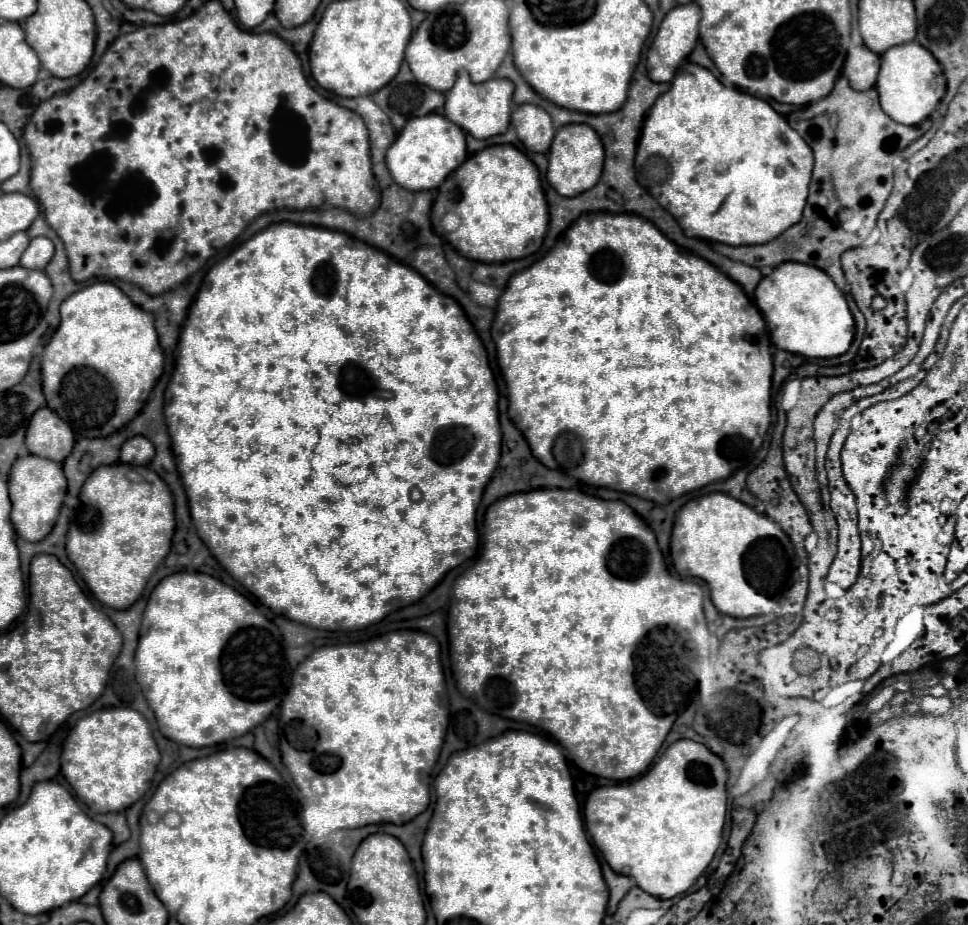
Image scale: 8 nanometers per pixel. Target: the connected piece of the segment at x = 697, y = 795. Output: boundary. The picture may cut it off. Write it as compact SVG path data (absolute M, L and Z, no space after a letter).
M677 740L643 776L631 782L601 786L589 794L583 810L587 832L617 874L631 876L639 888L655 898L673 898L695 884L719 848L727 810L725 780L727 768L719 756L699 742Z

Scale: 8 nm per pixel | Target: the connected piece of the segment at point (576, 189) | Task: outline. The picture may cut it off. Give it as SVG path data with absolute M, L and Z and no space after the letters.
M567 124L557 130L555 140L549 148L549 170L547 180L561 196L577 196L599 182L603 170L603 144L597 132L587 124Z

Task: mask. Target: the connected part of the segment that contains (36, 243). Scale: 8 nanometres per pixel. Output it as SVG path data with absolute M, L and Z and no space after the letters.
M37 236L37 238L31 238L19 264L23 268L43 270L47 266L47 262L51 260L51 256L53 256L53 242L45 236Z

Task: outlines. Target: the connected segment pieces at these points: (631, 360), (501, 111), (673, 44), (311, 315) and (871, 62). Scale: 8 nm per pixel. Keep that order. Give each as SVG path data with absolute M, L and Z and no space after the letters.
M593 212L593 214L581 214L557 240L555 248L552 248L545 258L541 258L539 262L535 262L533 266L511 276L503 296L499 298L499 306L497 306L497 314L493 320L493 340L497 344L497 358L499 358L499 366L501 372L505 376L507 382L507 392L509 392L509 418L513 420L513 424L521 430L521 434L525 436L525 440L529 442L533 454L547 466L553 470L561 470L567 476L573 476L581 482L593 484L593 486L607 486L611 490L619 490L619 492L629 492L647 500L653 500L657 504L661 502L669 502L685 492L697 490L705 484L711 484L715 480L725 480L729 478L735 470L739 470L741 466L745 466L747 462L753 460L755 452L759 450L765 432L769 428L771 422L771 374L773 374L773 360L771 360L771 340L769 340L769 332L767 332L767 324L763 320L763 314L757 310L757 306L745 296L745 292L739 288L739 284L735 284L735 280L731 280L727 274L719 272L719 268L715 268L713 264L709 264L707 260L689 254L689 258L685 254L681 254L681 250L669 240L665 238L649 220L635 216L635 214L611 214L611 212Z
M459 72L453 88L445 92L443 114L475 138L489 138L495 134L503 134L509 126L513 90L515 90L515 84L511 84L511 80L507 78L491 78L487 82L475 84L469 80L467 72Z
M697 4L675 6L673 10L667 12L667 16L663 18L663 22L657 30L657 36L655 36L655 40L647 52L647 72L649 72L649 78L653 82L671 82L673 80L675 70L691 54L691 50L697 44L699 20L701 20L701 12L699 12Z
M279 222L279 224L271 224L271 226L267 226L267 228L263 228L263 230L261 230L261 232L257 232L257 234L255 234L255 236L251 236L251 238L249 238L249 239L248 239L248 240L247 240L247 242L243 242L243 243L242 243L242 244L240 244L240 245L239 245L239 246L237 246L237 247L236 247L236 248L235 248L235 249L234 249L234 250L233 250L233 251L232 251L232 252L231 252L231 253L230 253L230 254L229 254L229 255L228 255L228 256L227 256L227 257L225 257L225 258L224 258L224 259L223 259L223 260L221 260L221 261L219 261L219 262L217 262L217 263L216 263L216 264L215 264L215 265L214 265L214 266L213 266L213 267L212 267L212 268L211 268L211 270L209 270L209 272L207 272L207 276L205 276L205 280L203 280L203 284L201 284L201 290L199 290L199 294L197 294L197 298L195 298L195 304L191 304L191 308L189 308L189 314L187 314L187 320L185 320L185 324L183 324L183 328L181 328L181 340L179 340L179 360L177 360L177 366L175 366L175 372L173 372L173 376L171 376L171 380L169 380L169 384L167 384L167 390L165 390L165 416L167 416L167 422L169 422L169 430L171 430L171 450L172 450L172 452L173 452L173 456L175 456L175 462L177 462L177 470L179 470L179 475L180 475L180 476L181 476L181 480L182 480L182 481L183 481L183 486L184 486L184 487L185 487L185 492L186 492L186 495L187 495L187 500L188 500L188 504L189 504L189 509L190 509L190 514L191 514L191 518L193 518L193 526L195 526L195 530L196 530L196 532L197 532L197 535L198 535L198 536L199 536L199 540L203 540L203 543L204 543L204 544L205 544L205 546L206 546L206 548L205 548L205 547L204 547L204 546L201 546L201 548L199 548L199 550L197 550L197 552L195 552L195 556L193 556L193 560L191 560L191 564L189 564L189 566L188 566L188 567L187 567L187 566L184 566L184 567L186 567L186 568L183 568L183 571L186 571L186 572L197 572L197 571L198 571L198 572L199 572L199 570L195 570L195 568L194 568L194 569L193 569L193 568L190 568L190 567L191 567L191 566L190 566L190 565L193 565L193 562L192 562L192 561L194 561L194 566L195 566L195 558L197 558L197 554L199 554L199 552L201 552L201 554L209 554L209 556L213 556L213 558L215 558L215 562L217 562L217 564L219 564L219 566L221 566L221 568L223 568L223 570L225 570L225 572L227 572L227 574L229 574L229 576L231 576L231 580L235 580L235 582L237 582L237 584L239 584L239 586L241 586L241 588L243 588L243 590L245 590L245 594L243 594L243 592L239 592L239 593L241 593L241 594L242 594L242 595L244 595L244 596L246 596L246 597L247 597L247 598L248 598L248 599L250 599L250 600L251 600L251 601L253 601L253 602L257 602L257 601L258 601L258 606L259 606L259 607L267 607L267 608L271 608L271 610L273 610L273 612L274 612L274 613L275 613L275 614L277 614L277 615L279 615L279 616L284 616L284 617L286 617L286 618L289 618L289 620L295 620L295 622L301 622L301 624L307 624L307 626L311 626L311 628L321 628L321 630L361 630L361 628L367 628L367 626L371 626L371 624L375 624L375 622L379 622L379 620L383 620L383 618L385 618L385 616L387 616L387 614L389 614L389 612L393 612L393 602L397 602L397 604L399 604L399 606L407 606L407 604L413 604L413 602L417 602L417 600L415 600L415 598L421 598L421 596L423 596L423 594L427 594L427 592L429 592L429 590L431 590L431 588L433 588L433 586L435 586L435 584L437 584L437 582L439 582L439 578L441 578L441 576L443 576L443 574L445 574L445 572L447 572L447 570L451 570L451 568L455 568L455 566L459 566L459 564L463 564L463 562L465 562L465 560L469 560L469 558L473 558L473 554L475 554L475 548L477 548L477 532L475 532L475 510L477 510L477 504L479 504L479 500L481 500L481 498L482 498L482 495L483 495L483 491L484 491L484 490L485 490L485 486L487 486L487 482L489 482L489 480L491 480L491 476L493 476L493 470L495 470L495 468L497 468L497 462L499 462L499 461L500 461L500 454L501 454L501 430L499 430L499 410L497 410L497 384L495 384L495 378L493 378L493 372L491 372L491 368L489 368L489 362L487 362L487 352L485 352L485 348L483 348L483 344L481 344L481 340L479 340L479 336L477 336L477 332L475 332L475 328L473 328L473 324L471 324L471 322L469 322L469 320L467 320L467 316L465 316L465 312L463 312L463 308L461 308L461 306L459 306L459 302L455 302L455 300L453 300L453 298L451 298L451 296L447 296L447 294L441 294L441 292L437 292L437 290L435 290L435 288L433 288L433 286L431 286L431 284L429 284L429 282L427 282L427 280L425 280L425 278L423 278L423 276L421 276L421 274L419 274L419 272L415 272L415 270L413 270L413 268L409 268L409 266L405 266L405 264L401 264L401 262L395 262L395 260L391 260L391 258L389 258L389 254L385 254L385 252L383 252L383 250L379 250L379 248L373 248L373 246L369 246L369 244L365 244L365 242L363 242L363 240L359 240L359 238L355 238L355 236L349 236L349 234L345 234L345 232L337 232L337 230L329 230L329 228L319 228L319 226L301 226L301 224L291 224L291 222Z
M855 48L845 60L843 74L847 76L851 88L869 90L875 86L879 72L879 54L873 54L867 48Z

